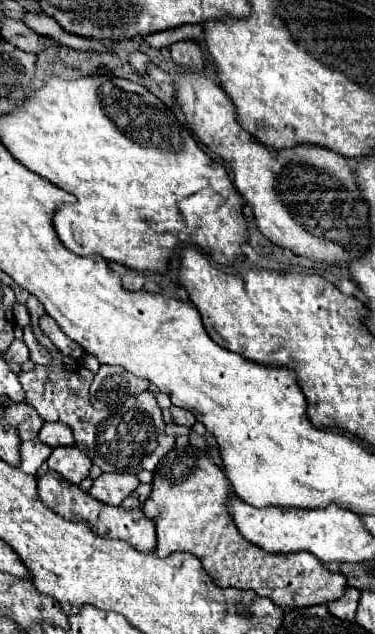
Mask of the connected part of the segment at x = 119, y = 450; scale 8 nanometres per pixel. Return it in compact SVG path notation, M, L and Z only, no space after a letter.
M29 296L27 308L31 314L31 330L35 338L51 352L51 362L41 366L37 364L31 372L21 372L19 382L25 390L25 402L31 404L43 420L63 422L73 430L75 444L97 464L103 472L131 472L153 470L159 460L175 446L175 436L165 432L165 422L161 420L161 408L151 392L141 392L129 398L121 412L99 412L89 404L89 389L94 378L83 362L71 358L57 350L45 334L39 330L39 318L45 314L41 302L35 296Z

